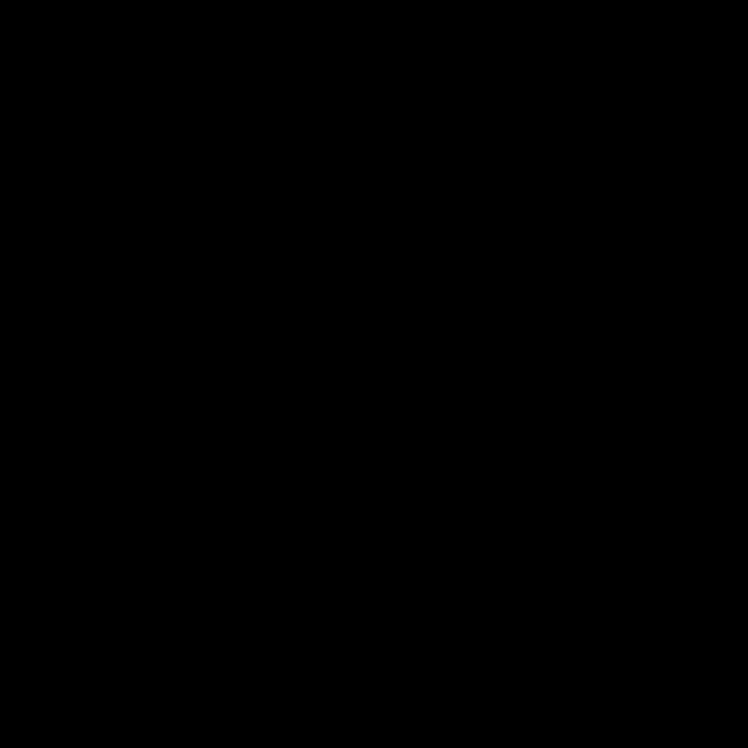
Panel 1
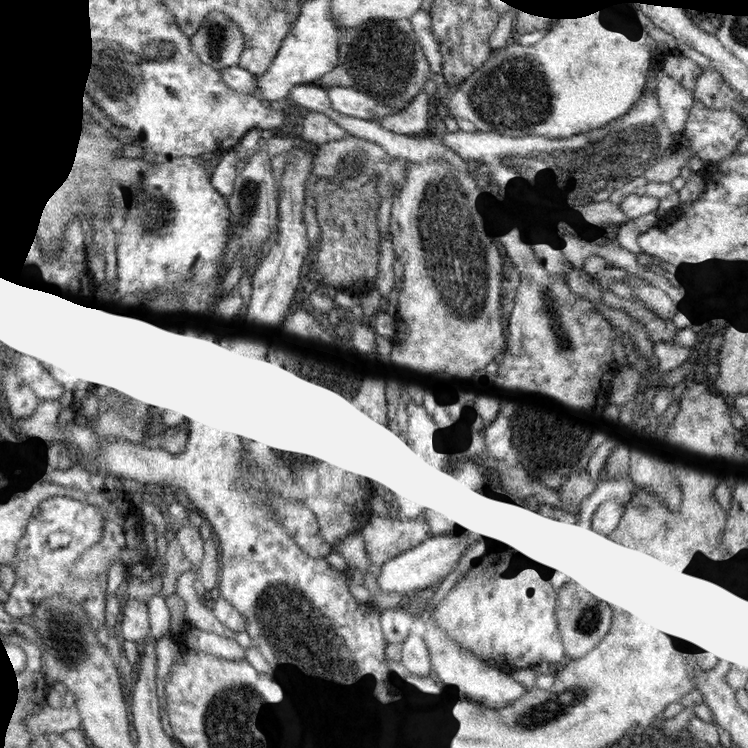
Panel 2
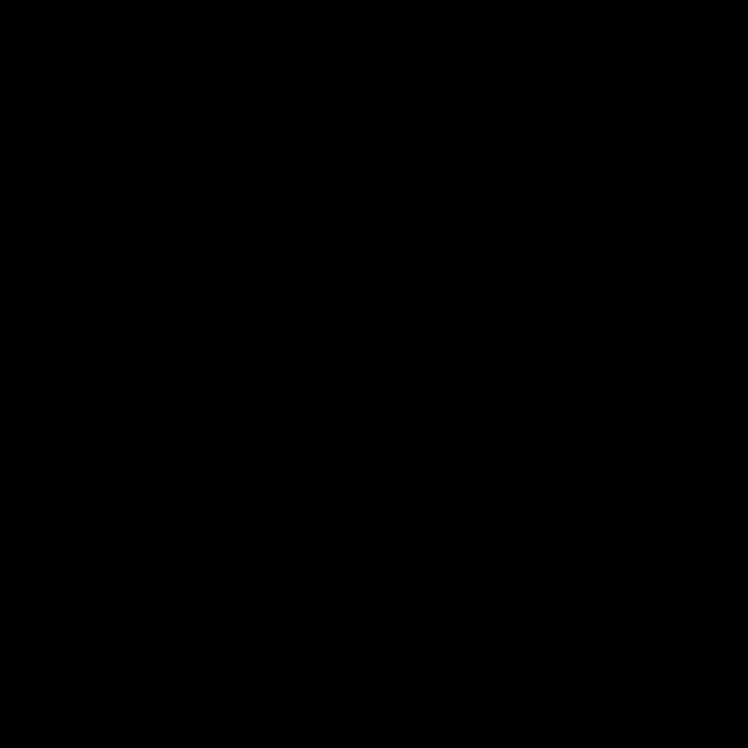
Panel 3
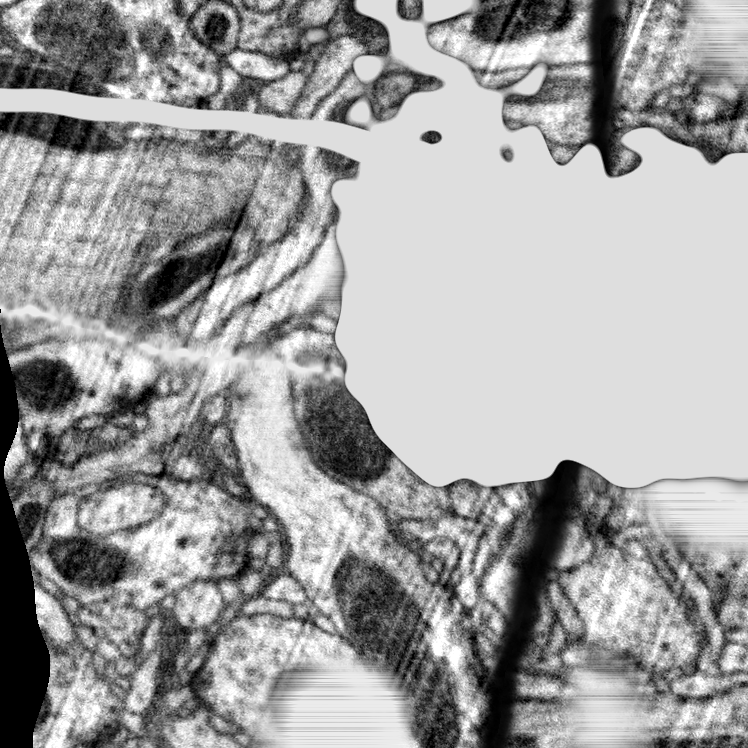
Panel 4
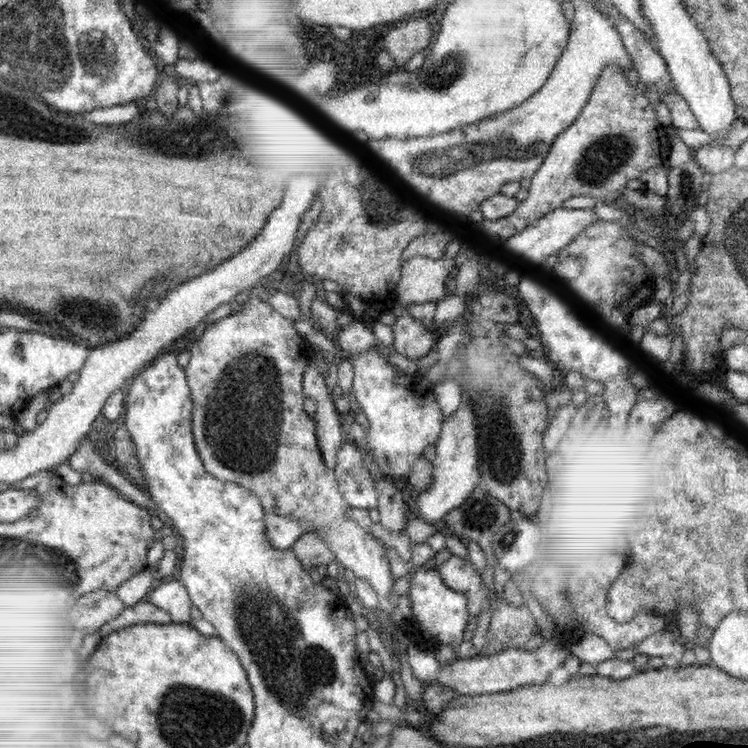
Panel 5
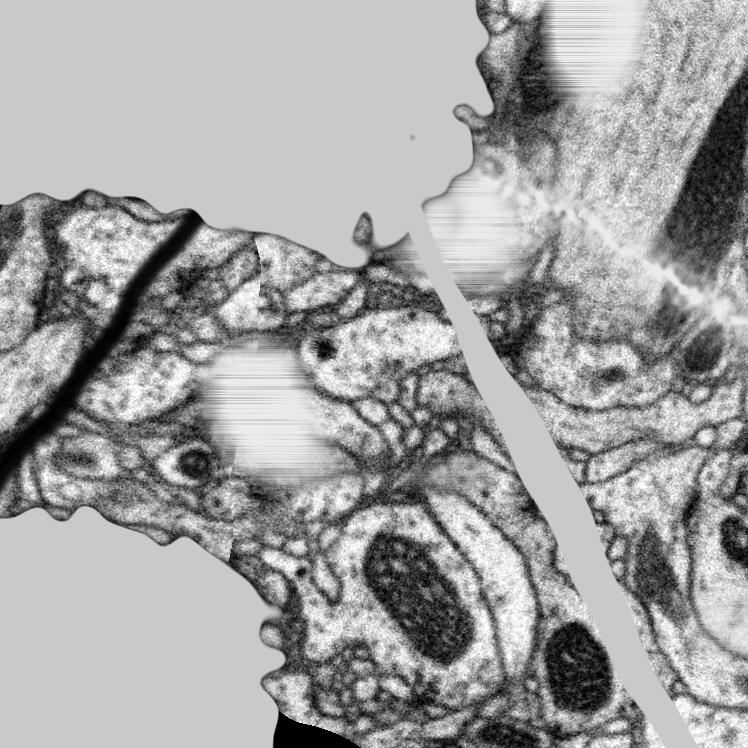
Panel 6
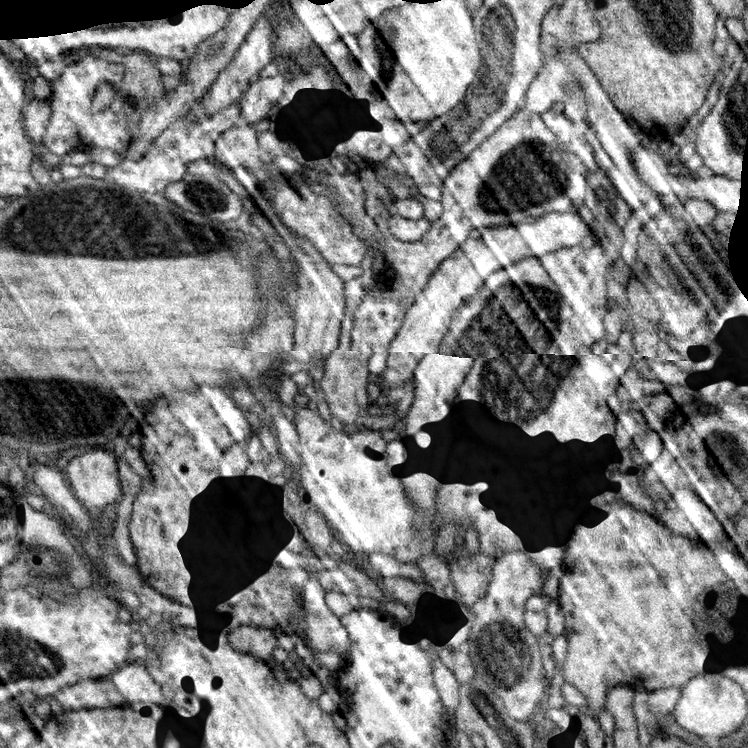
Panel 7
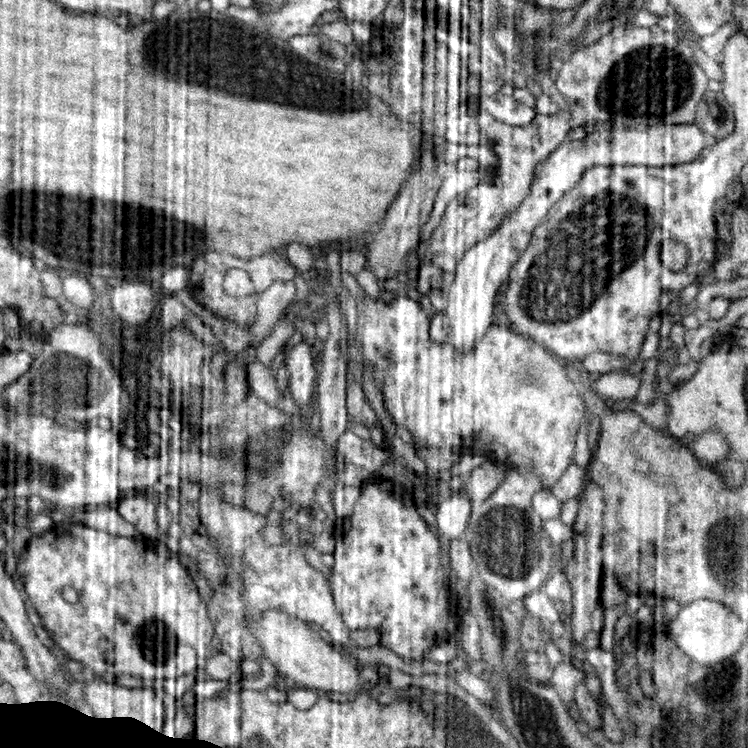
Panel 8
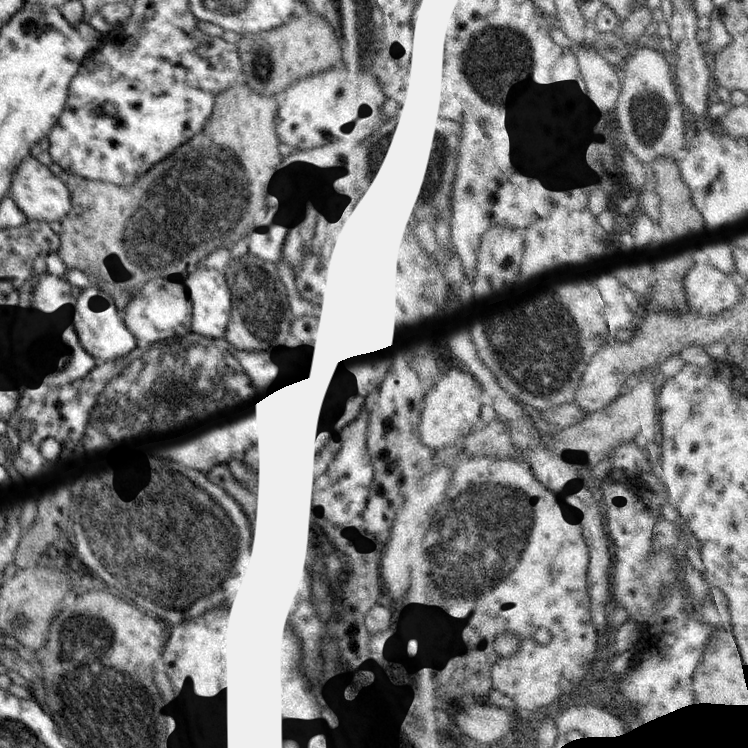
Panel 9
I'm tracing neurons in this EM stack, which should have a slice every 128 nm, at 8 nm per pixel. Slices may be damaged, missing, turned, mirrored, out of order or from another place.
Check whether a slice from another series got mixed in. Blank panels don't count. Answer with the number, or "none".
9

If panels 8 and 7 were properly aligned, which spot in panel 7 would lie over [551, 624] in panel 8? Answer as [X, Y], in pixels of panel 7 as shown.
[558, 725]

